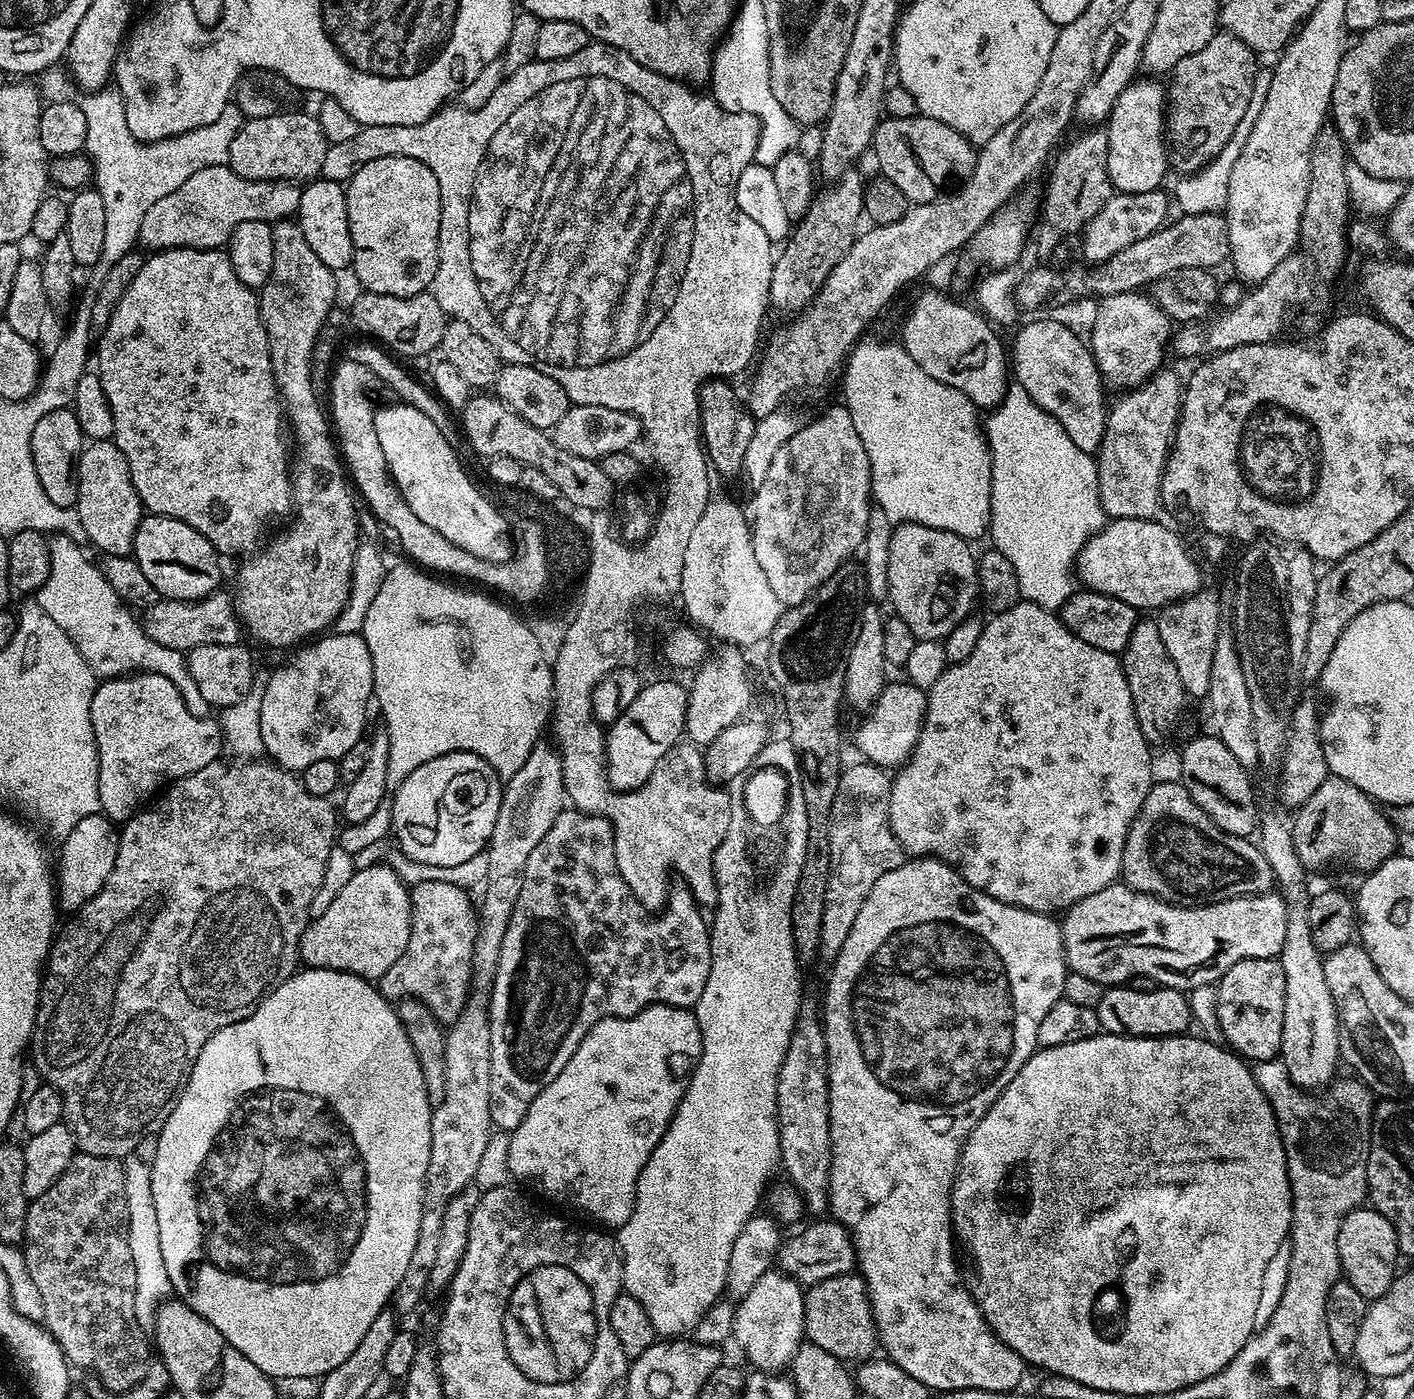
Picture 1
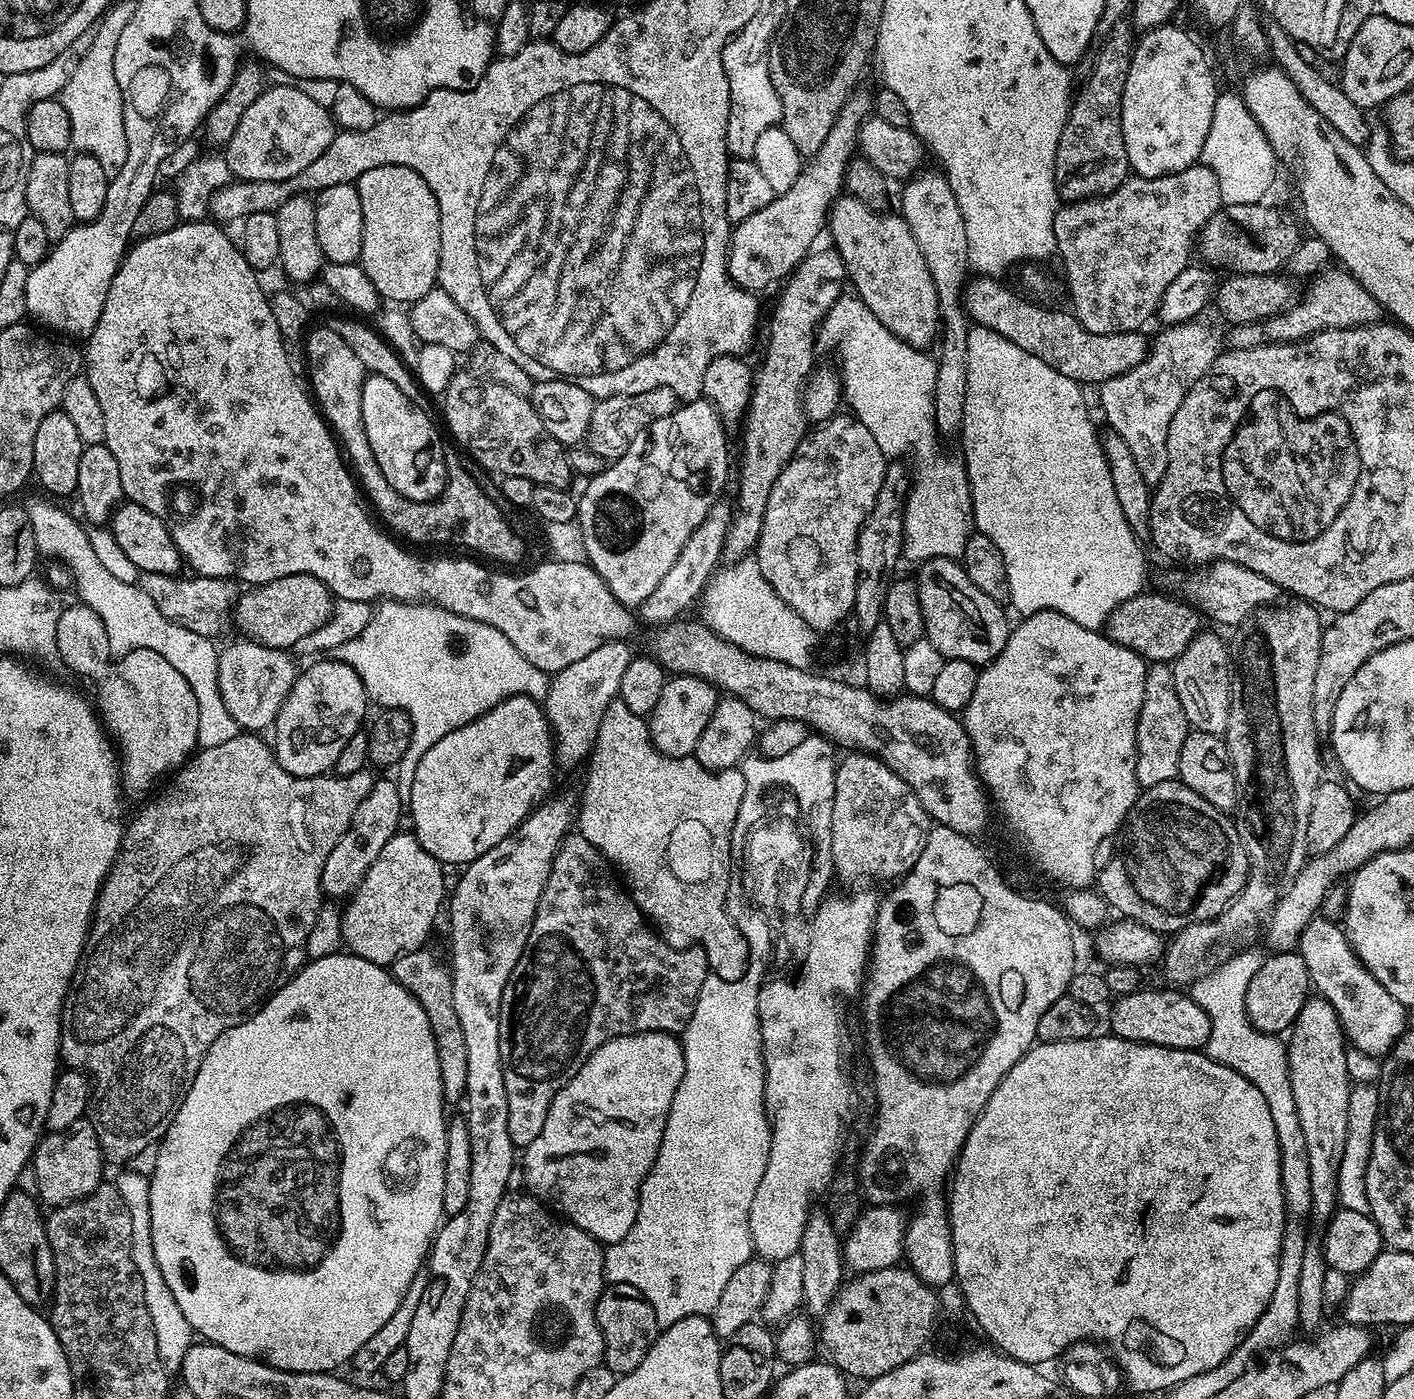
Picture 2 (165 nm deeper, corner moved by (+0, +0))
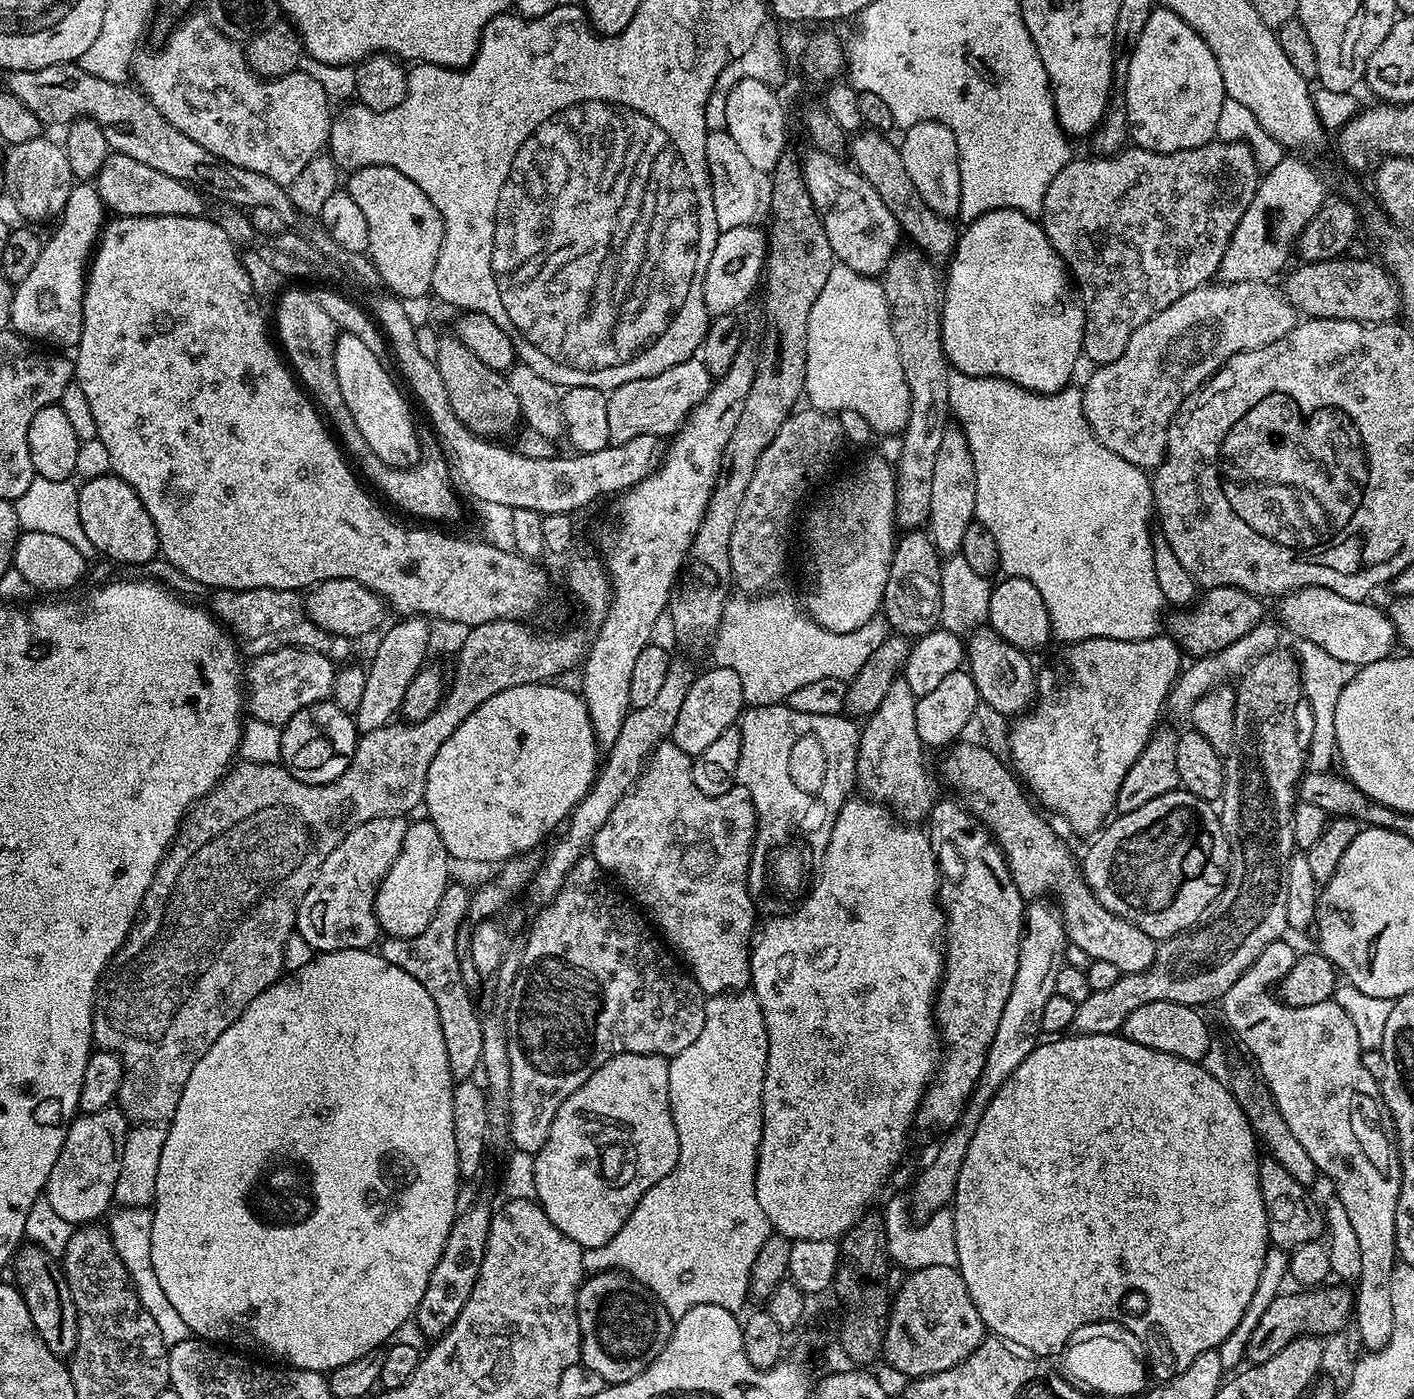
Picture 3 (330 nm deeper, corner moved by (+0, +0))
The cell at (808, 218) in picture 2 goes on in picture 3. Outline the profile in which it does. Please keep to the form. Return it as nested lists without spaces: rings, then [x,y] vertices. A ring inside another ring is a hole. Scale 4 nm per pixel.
[[[752,224],[738,226],[721,232],[716,240],[714,254],[710,254],[710,266],[706,266],[704,283],[704,301],[713,317],[735,313],[735,308],[742,307],[761,283],[766,271],[768,238],[765,229],[756,227]]]

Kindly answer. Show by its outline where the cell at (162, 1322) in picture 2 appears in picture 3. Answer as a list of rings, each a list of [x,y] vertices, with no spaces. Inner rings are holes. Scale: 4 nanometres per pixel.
[[[116,1206],[111,1209],[107,1220],[106,1227],[114,1242],[114,1250],[118,1250],[118,1258],[122,1258],[142,1306],[146,1306],[150,1318],[154,1318],[154,1323],[157,1324],[158,1331],[162,1334],[162,1342],[171,1346],[189,1339],[190,1333],[186,1322],[182,1322],[178,1310],[170,1306],[170,1298],[166,1298],[162,1286],[158,1283],[158,1274],[154,1274],[154,1262],[150,1262],[150,1234],[154,1230],[152,1208]]]

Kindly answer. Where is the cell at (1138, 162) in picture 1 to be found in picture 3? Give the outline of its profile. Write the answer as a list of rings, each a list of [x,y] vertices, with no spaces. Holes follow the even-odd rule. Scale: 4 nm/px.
[[[1153,7],[1150,19],[1142,30],[1142,38],[1138,38],[1138,46],[1134,46],[1128,60],[1128,71],[1123,80],[1122,107],[1128,114],[1130,140],[1135,147],[1158,154],[1174,154],[1178,150],[1206,146],[1217,139],[1218,118],[1222,115],[1222,102],[1226,99],[1222,70],[1218,70],[1218,62],[1210,46],[1206,46],[1203,38],[1169,8]]]

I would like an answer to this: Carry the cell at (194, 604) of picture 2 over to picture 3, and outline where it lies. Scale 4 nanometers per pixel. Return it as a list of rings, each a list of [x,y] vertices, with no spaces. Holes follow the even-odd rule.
[[[241,588],[216,590],[211,593],[210,611],[238,641],[245,657],[270,654],[283,648],[304,648],[307,652],[321,652],[333,662],[348,662],[352,656],[353,641],[347,636],[335,636],[318,626],[304,608],[305,597],[299,591],[273,588]]]

